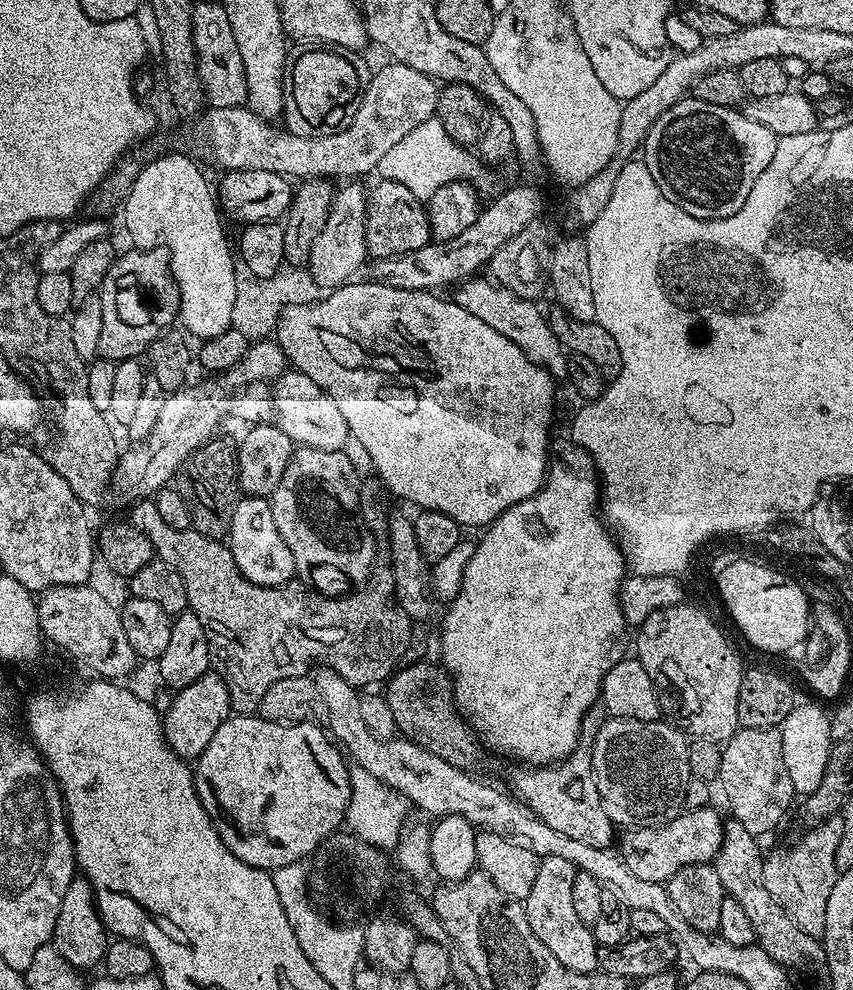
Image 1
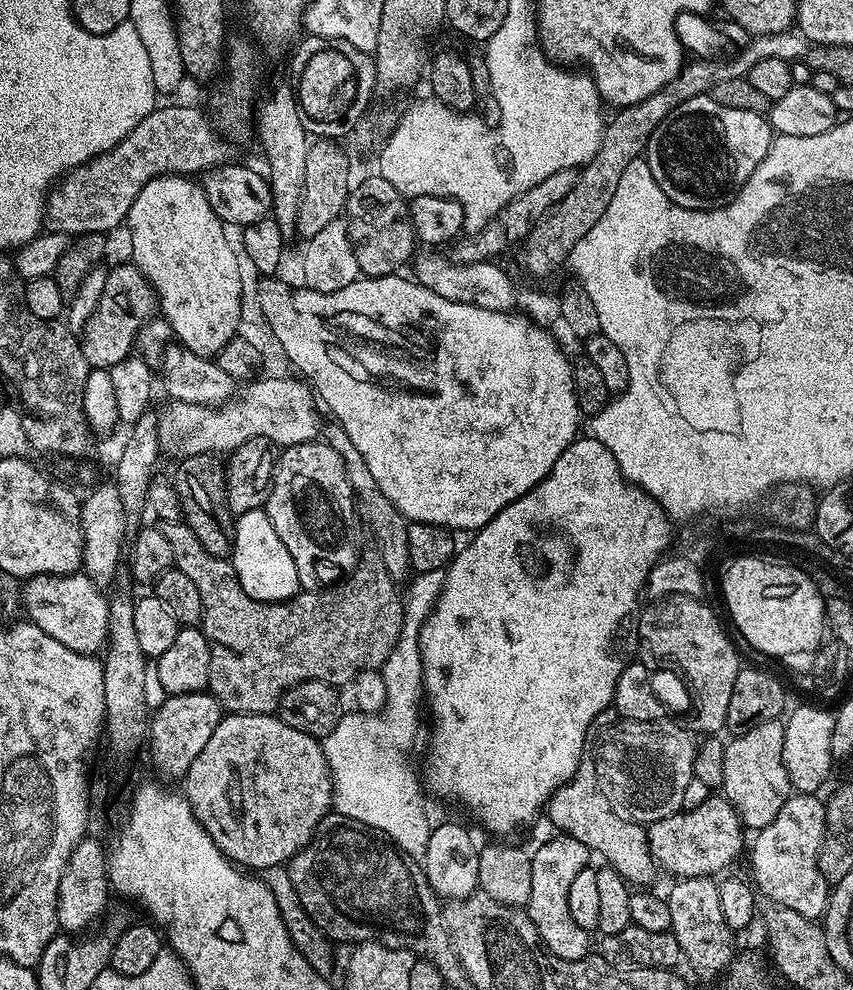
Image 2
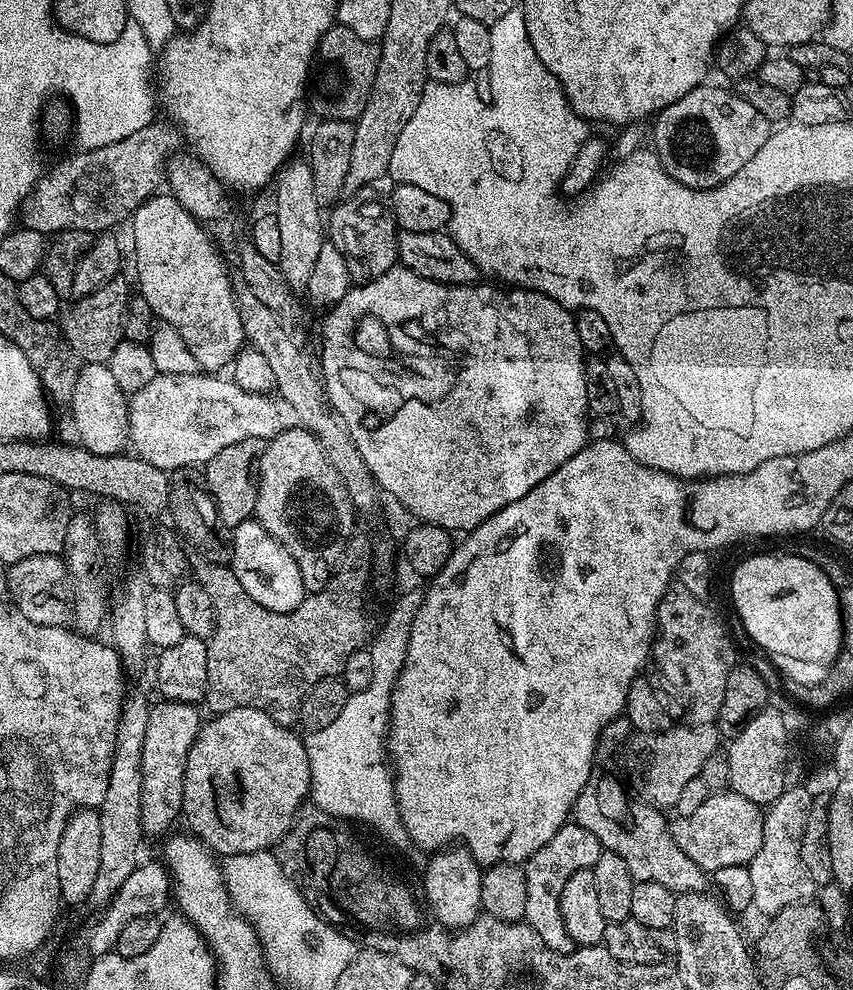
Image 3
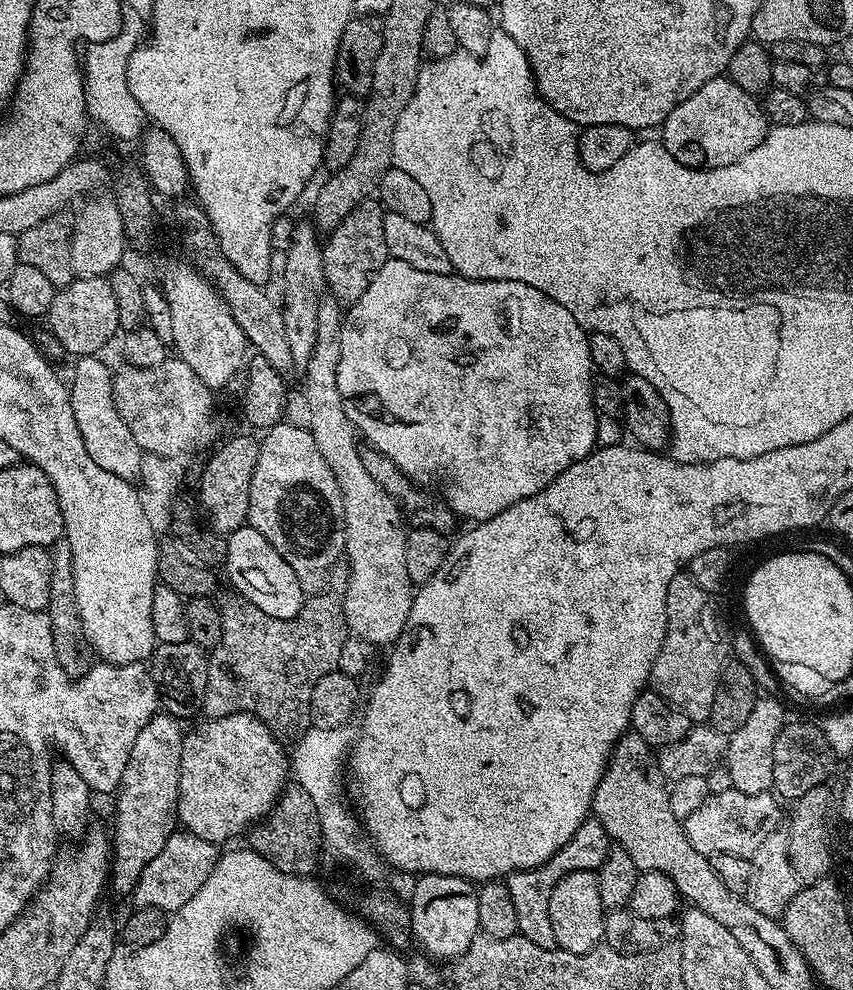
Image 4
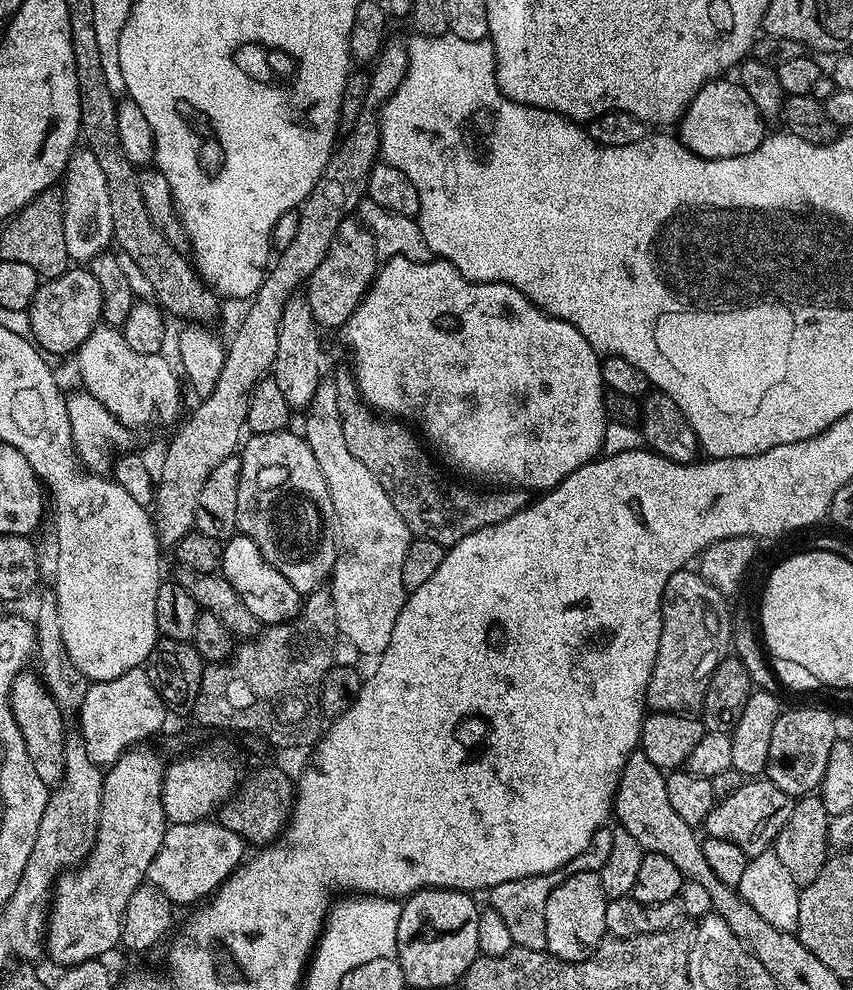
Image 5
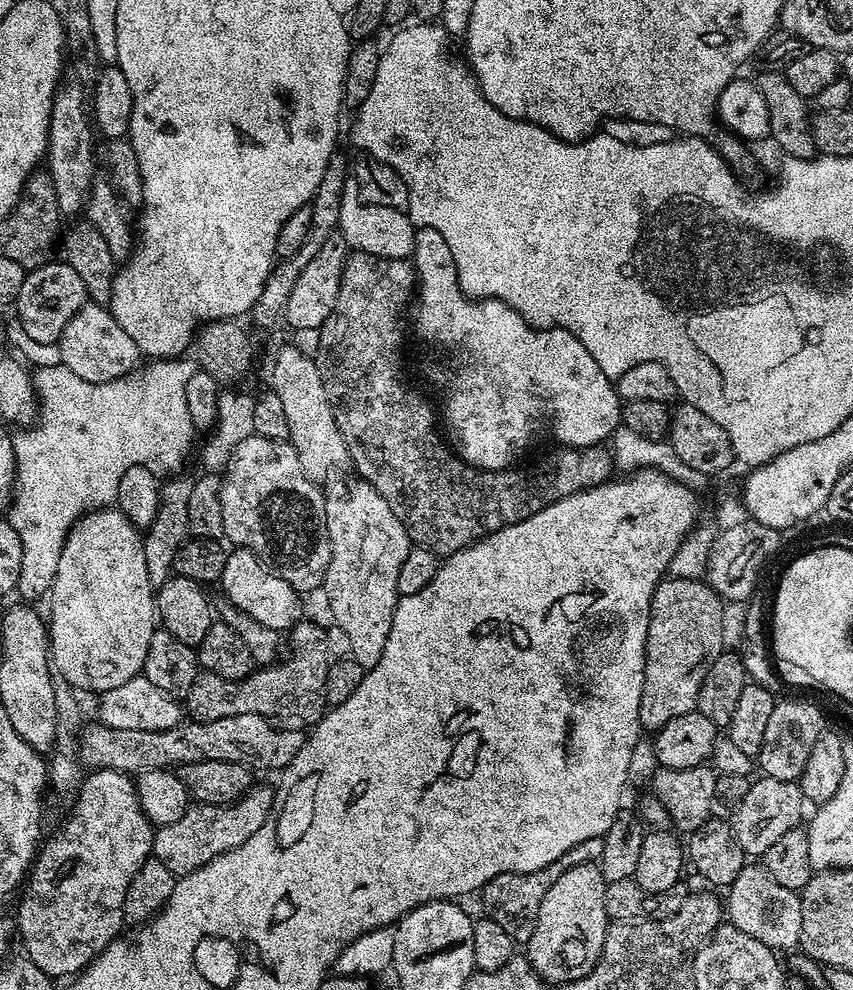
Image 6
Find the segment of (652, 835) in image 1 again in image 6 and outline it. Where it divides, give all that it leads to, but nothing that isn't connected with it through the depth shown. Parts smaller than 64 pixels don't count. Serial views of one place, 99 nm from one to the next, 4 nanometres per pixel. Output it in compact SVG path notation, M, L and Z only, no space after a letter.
M761 775L759 779L749 783L746 798L734 805L730 815L734 838L738 838L738 846L742 846L748 858L763 857L764 852L770 850L770 846L774 846L782 834L786 834L786 830L797 827L805 819L806 801L799 783L778 781L766 775Z

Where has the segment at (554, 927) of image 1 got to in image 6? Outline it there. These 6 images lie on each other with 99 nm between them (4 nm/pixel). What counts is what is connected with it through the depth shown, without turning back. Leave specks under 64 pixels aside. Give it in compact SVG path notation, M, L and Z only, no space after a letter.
M586 838L586 842L578 842L578 846L574 846L566 854L562 854L562 858L558 858L558 862L550 862L550 866L542 866L542 870L522 874L498 874L494 878L490 878L490 882L486 882L482 889L483 915L487 919L498 922L498 926L502 926L502 930L506 930L506 934L510 934L510 938L517 945L527 945L528 939L538 926L538 910L542 906L542 898L546 898L546 890L550 890L550 886L554 886L554 882L558 882L558 878L562 878L562 874L566 874L566 870L579 864L591 864L599 861L603 845L604 842L601 838Z

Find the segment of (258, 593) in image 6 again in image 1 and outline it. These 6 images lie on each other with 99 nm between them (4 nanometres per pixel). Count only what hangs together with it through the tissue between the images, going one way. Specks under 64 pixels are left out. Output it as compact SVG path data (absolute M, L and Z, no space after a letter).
M244 496L236 504L232 516L228 520L228 549L234 554L234 562L238 570L250 582L267 588L281 588L284 584L293 583L298 569L294 562L294 554L290 554L290 546L282 542L282 534L278 534L278 526L274 522L272 505L262 496Z

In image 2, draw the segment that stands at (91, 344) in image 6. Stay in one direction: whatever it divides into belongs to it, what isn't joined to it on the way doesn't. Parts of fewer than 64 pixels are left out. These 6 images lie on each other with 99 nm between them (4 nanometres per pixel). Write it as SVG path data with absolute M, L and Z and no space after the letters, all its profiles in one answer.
M276 376L273 380L260 380L249 383L244 393L241 391L235 398L228 400L219 406L207 404L188 404L186 401L177 400L169 403L165 412L159 413L160 435L159 443L172 448L184 448L184 456L207 456L209 454L230 454L238 446L242 446L250 438L261 436L272 441L277 446L289 444L310 444L321 435L322 423L316 413L318 409L314 393L303 379L283 380Z

